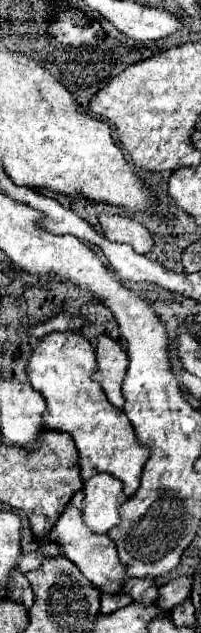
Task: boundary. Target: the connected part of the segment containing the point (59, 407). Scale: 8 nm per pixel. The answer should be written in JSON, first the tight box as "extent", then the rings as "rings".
{"extent":[28,332,150,498],"rings":[[[52,332],[42,338],[42,342],[34,348],[30,362],[28,362],[28,378],[32,386],[44,396],[46,400],[46,412],[44,412],[44,428],[56,430],[56,432],[68,432],[78,448],[80,456],[80,476],[87,480],[97,473],[108,473],[116,476],[124,484],[124,494],[130,498],[140,484],[142,468],[150,456],[148,448],[142,448],[136,440],[136,432],[132,428],[132,422],[128,416],[114,408],[108,398],[104,396],[104,390],[96,380],[92,380],[94,372],[98,372],[98,362],[94,356],[94,348],[84,336],[76,336],[74,332]]]}

